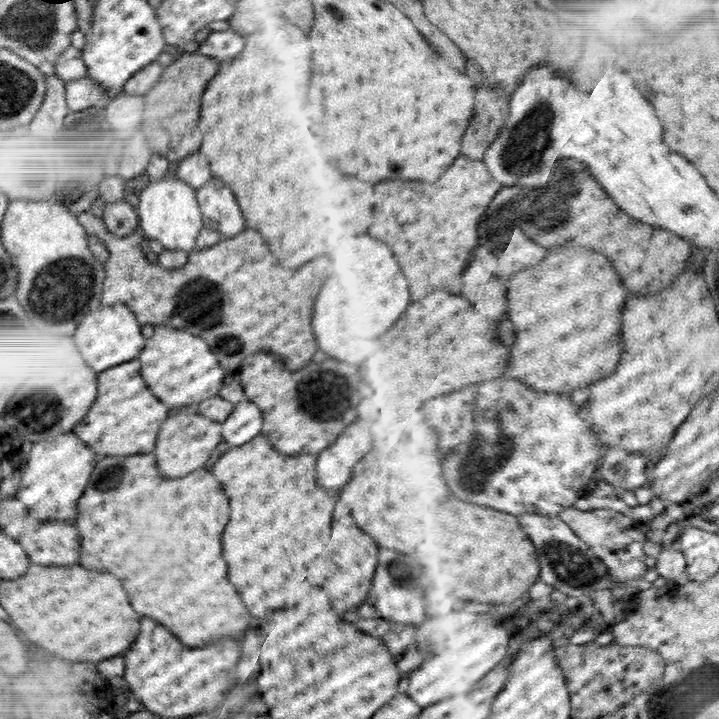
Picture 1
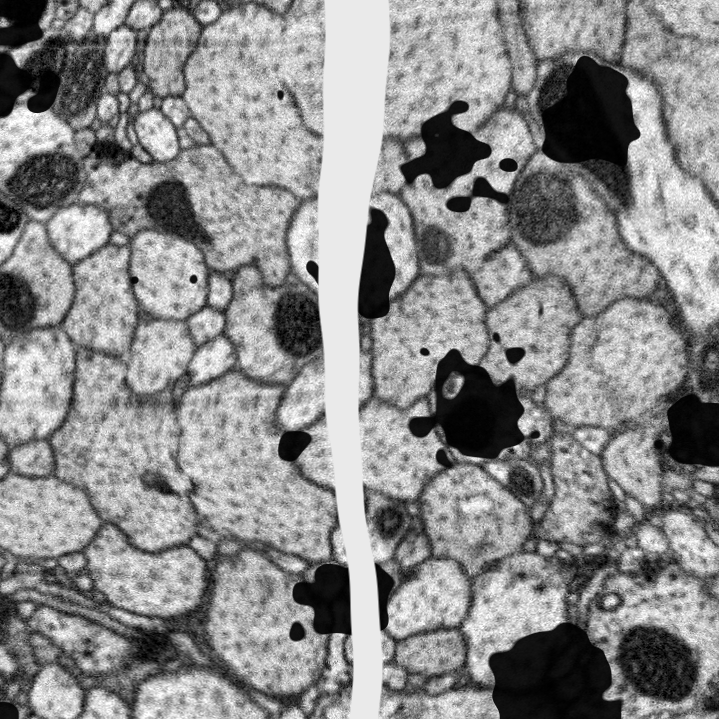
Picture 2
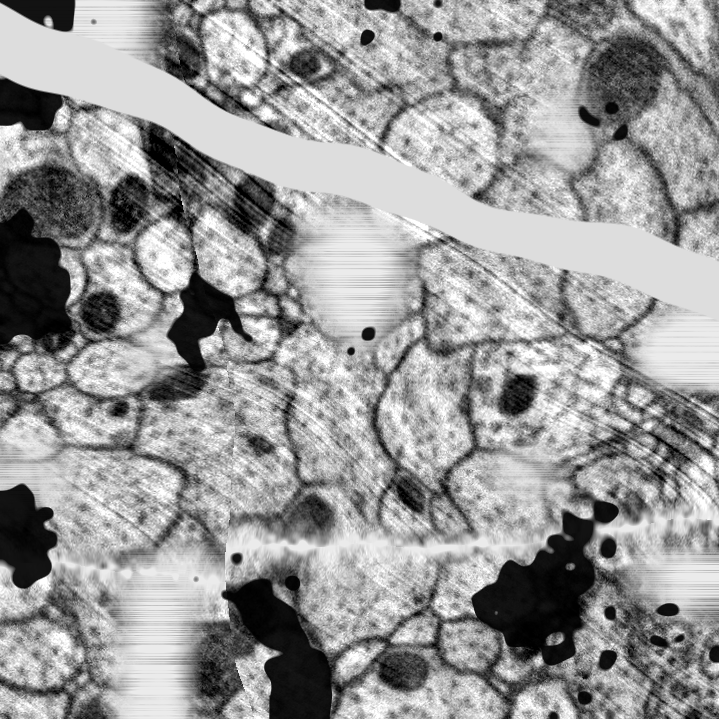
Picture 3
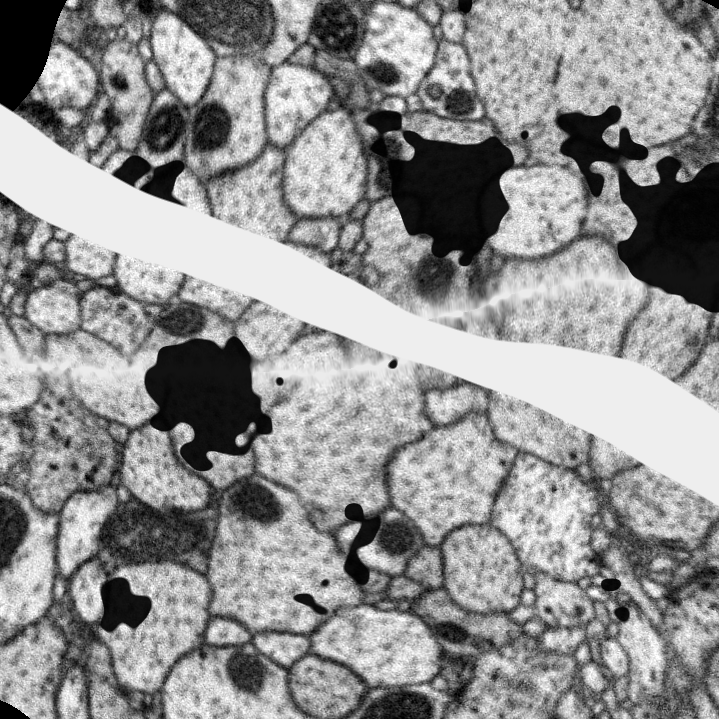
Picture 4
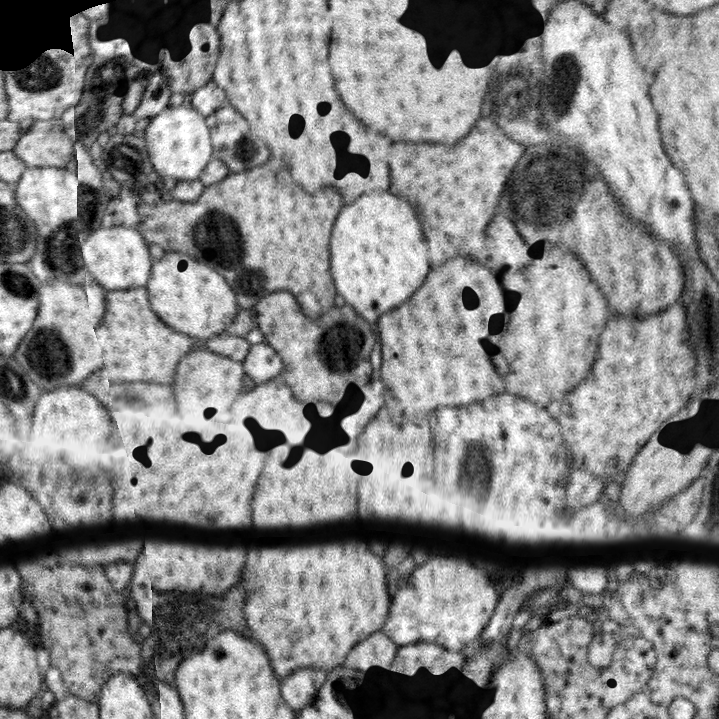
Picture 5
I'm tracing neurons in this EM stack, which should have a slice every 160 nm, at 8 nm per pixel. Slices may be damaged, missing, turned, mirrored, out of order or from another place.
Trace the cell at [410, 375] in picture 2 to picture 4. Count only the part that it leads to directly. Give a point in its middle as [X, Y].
[573, 318]

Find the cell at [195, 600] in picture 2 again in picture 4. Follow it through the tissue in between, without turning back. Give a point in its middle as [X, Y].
[150, 470]

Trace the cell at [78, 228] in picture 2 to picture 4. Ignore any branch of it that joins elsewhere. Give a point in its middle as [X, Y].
[294, 95]

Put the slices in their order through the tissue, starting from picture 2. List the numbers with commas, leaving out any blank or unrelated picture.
2, 1, 5, 3, 4

